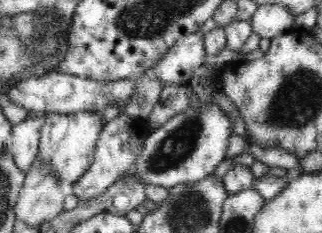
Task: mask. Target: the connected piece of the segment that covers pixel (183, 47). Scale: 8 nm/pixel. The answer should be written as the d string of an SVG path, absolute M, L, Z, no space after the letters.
M189 33L181 37L171 49L157 61L152 71L156 79L164 84L190 84L195 80L208 55L205 51L203 33Z

